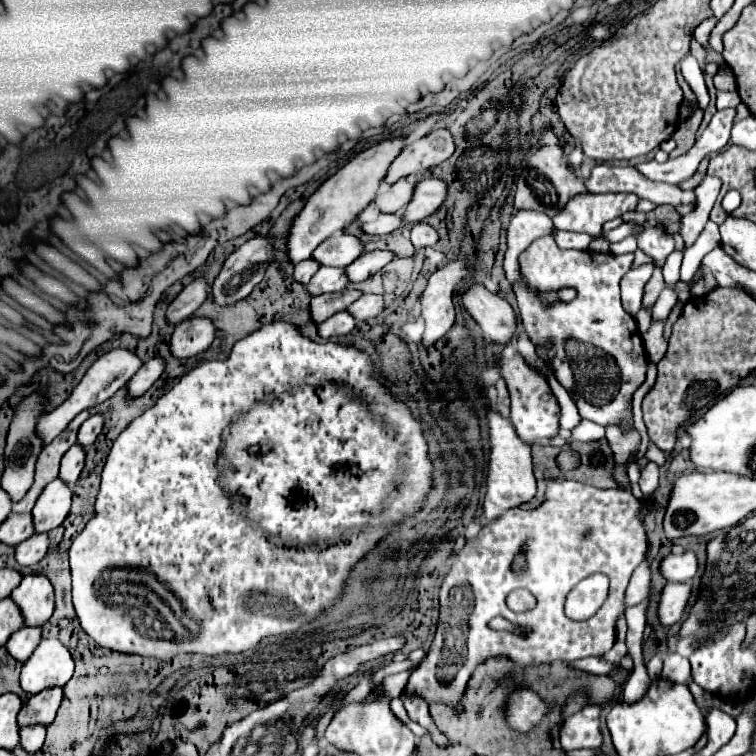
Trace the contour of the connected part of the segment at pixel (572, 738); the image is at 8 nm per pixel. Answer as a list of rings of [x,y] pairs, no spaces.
[[[589,705],[569,717],[559,733],[559,741],[563,749],[599,749],[601,747],[601,731],[599,731],[599,715],[601,707]]]

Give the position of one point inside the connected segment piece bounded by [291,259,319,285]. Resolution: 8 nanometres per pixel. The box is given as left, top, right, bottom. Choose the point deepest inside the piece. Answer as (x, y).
(304, 271)

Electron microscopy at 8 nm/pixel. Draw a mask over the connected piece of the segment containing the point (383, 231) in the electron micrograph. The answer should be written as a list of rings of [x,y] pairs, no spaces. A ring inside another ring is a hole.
[[[379,215],[375,221],[363,223],[361,231],[367,235],[387,235],[393,233],[395,229],[401,227],[401,219],[399,215]]]

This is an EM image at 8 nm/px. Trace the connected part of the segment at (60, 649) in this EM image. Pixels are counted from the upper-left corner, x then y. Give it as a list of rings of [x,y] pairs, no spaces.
[[[43,639],[23,663],[21,689],[37,695],[49,687],[63,687],[73,675],[73,659],[57,639]]]

